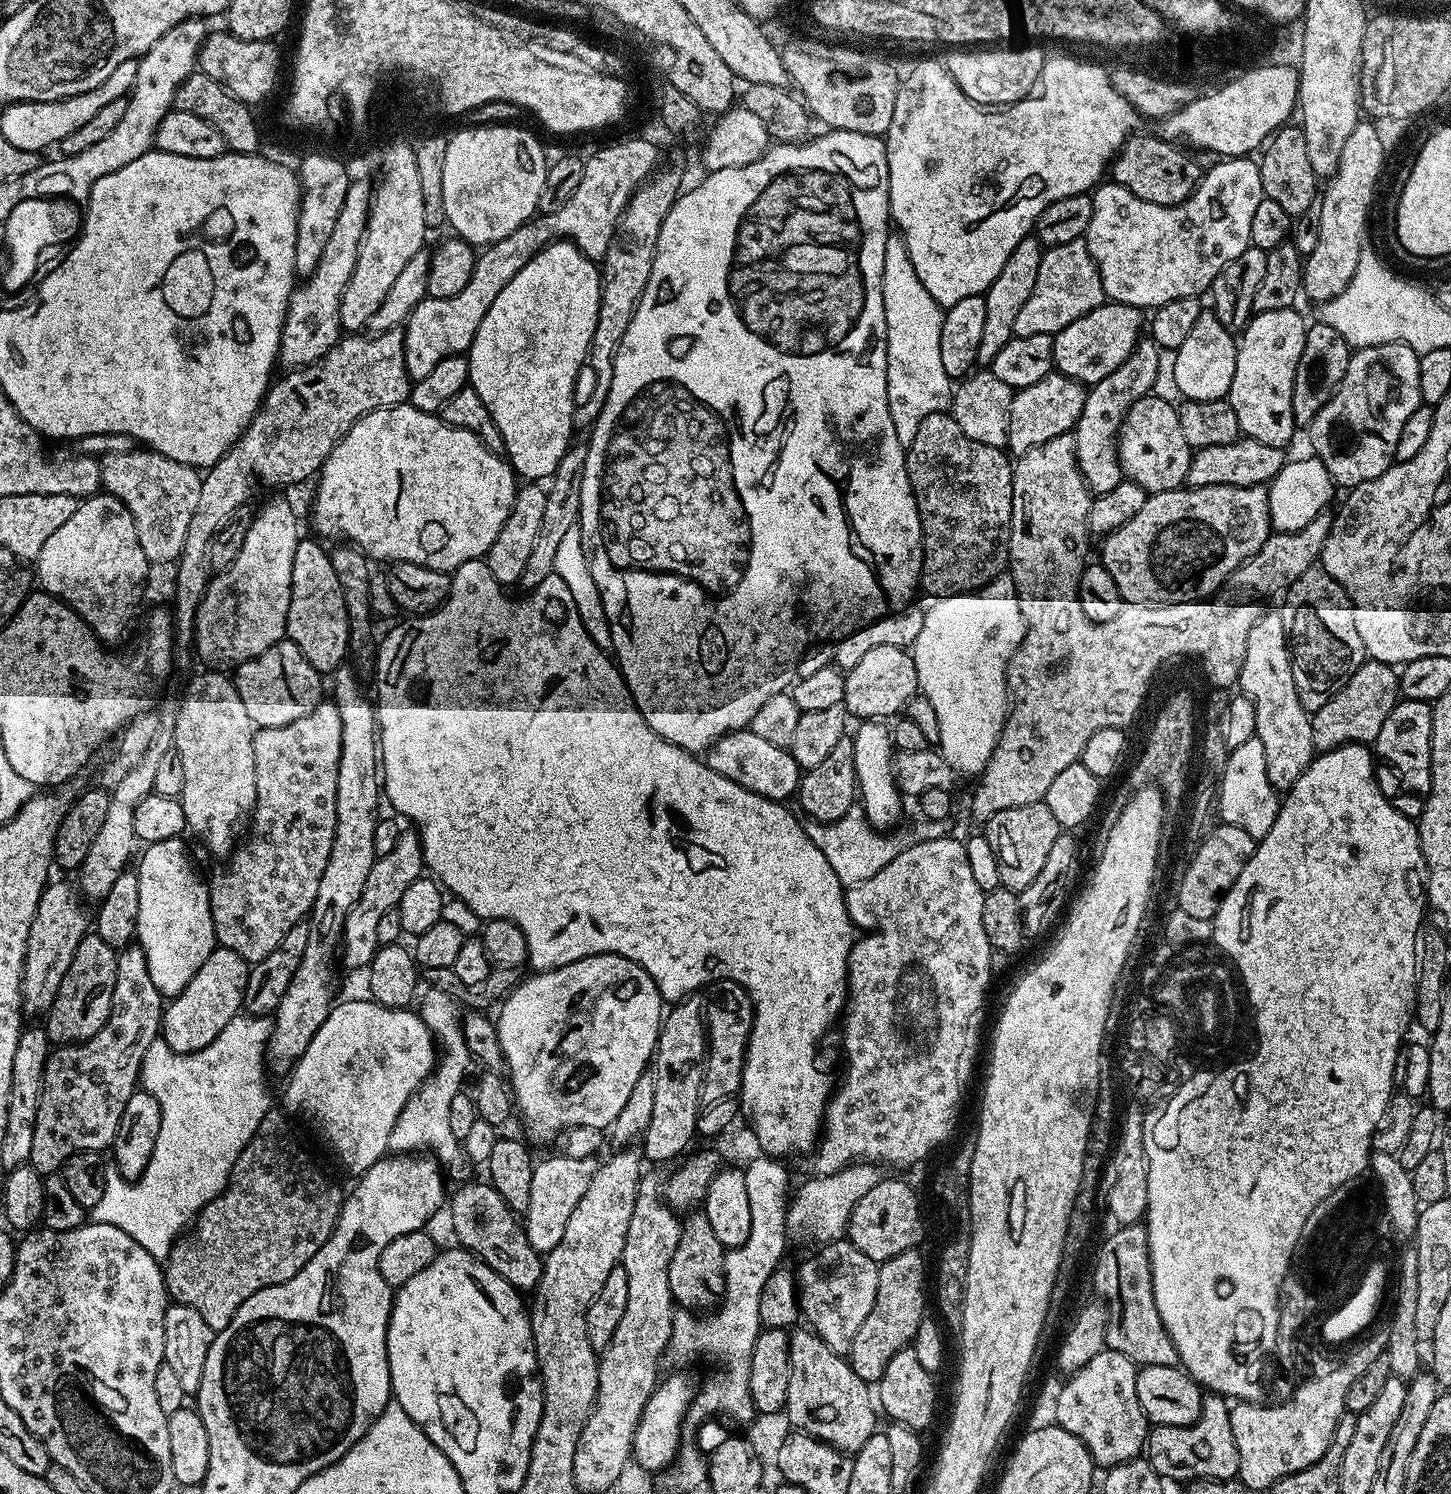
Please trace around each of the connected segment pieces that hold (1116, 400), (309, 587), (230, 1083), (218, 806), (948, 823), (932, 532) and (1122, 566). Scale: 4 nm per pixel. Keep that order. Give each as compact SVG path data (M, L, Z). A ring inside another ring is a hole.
M1142 338L1136 343L1134 350L1130 350L1130 358L1126 358L1126 362L1122 362L1122 366L1114 370L1114 374L1106 374L1102 382L1087 389L1088 397L1082 406L1082 414L1076 423L1074 435L1078 470L1089 493L1101 496L1120 484L1120 456L1116 453L1120 427L1126 418L1128 408L1134 406L1138 398L1149 395L1155 389L1152 387L1160 376L1160 356L1162 349L1150 338Z
M301 539L294 550L286 636L294 642L294 646L298 646L298 650L302 650L302 654L306 654L306 662L310 662L317 672L331 674L345 663L349 655L348 615L329 549L324 549L319 539L311 539Z
M239 1014L222 1027L222 1032L208 1046L197 1052L176 1053L161 1038L148 1047L140 1067L139 1083L143 1091L154 1094L160 1103L162 1126L158 1130L158 1142L154 1142L154 1154L139 1180L123 1180L119 1172L105 1171L104 1193L98 1206L90 1209L95 1223L126 1230L157 1262L167 1261L168 1251L195 1220L196 1213L223 1192L234 1162L238 1162L238 1154L252 1141L262 1118L273 1107L268 1097L269 1073L266 1071L271 1037L269 1017Z
M204 670L201 676L196 676L188 684L188 689L184 692L184 697L178 700L178 707L176 710L176 725L174 726L174 734L172 735L172 742L174 750L178 754L178 758L182 758L182 794L178 798L182 810L184 811L184 822L187 831L193 832L210 851L221 858L227 857L233 851L236 840L236 827L240 823L249 819L250 813L256 806L256 767L254 766L254 742L252 741L254 735L254 725L250 714L246 714L246 706L242 706L242 698L238 698L238 690L235 683L231 679L228 680L223 671L220 670Z
M854 806L842 818L838 818L834 824L822 824L819 822L808 822L804 824L806 834L818 850L830 862L830 870L838 874L838 882L843 884L845 889L858 886L858 882L866 882L866 878L874 878L886 862L894 862L902 850L906 850L919 840L937 840L949 835L954 826L952 820L926 820L921 819L917 828L908 828L905 832L893 831L885 834L883 831L873 828L872 823L864 815L863 807ZM896 832L896 833L895 833ZM892 835L893 836L888 836Z
M939 412L930 414L930 418L922 418L914 442L910 442L905 451L904 469L910 478L910 490L920 515L922 558L918 584L922 592L924 588L928 598L978 592L1005 575L1008 568L1008 539L1012 529L1013 467L1013 461L1004 448L986 446L970 438L955 415Z
M1263 484L1249 488L1210 486L1189 488L1181 486L1173 492L1154 492L1148 501L1123 526L1103 537L1104 549L1099 559L1104 569L1114 578L1118 590L1130 604L1174 604L1183 606L1193 600L1204 600L1220 583L1268 541L1268 489Z

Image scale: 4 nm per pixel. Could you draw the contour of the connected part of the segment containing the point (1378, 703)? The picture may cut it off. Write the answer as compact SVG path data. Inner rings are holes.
M1365 659L1364 665L1354 670L1350 682L1346 682L1326 706L1311 713L1313 749L1321 753L1341 748L1344 744L1371 745L1378 738L1378 730L1382 730L1382 722L1390 718L1390 710L1394 710L1399 696L1397 669L1391 664Z

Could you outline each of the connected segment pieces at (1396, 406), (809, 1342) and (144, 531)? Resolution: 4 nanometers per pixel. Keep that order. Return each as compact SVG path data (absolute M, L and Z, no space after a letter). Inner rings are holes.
M1379 344L1353 351L1349 355L1346 374L1336 387L1336 393L1306 426L1308 440L1316 451L1313 452L1315 459L1326 466L1329 477L1337 485L1345 484L1345 489L1351 490L1357 484L1370 482L1370 478L1378 478L1378 474L1386 471L1396 460L1396 447L1402 435L1402 426L1406 426L1406 418L1410 418L1410 414L1414 414L1422 402L1418 390L1419 361L1418 353L1405 344Z
M804 1327L805 1329L799 1328L795 1329L795 1331L797 1330L796 1333L794 1331L791 1333L788 1342L790 1386L786 1394L783 1411L788 1412L788 1420L792 1423L793 1429L810 1434L814 1438L834 1446L839 1452L854 1454L862 1446L862 1442L866 1442L866 1438L870 1438L878 1428L878 1424L876 1424L878 1408L874 1403L873 1393L872 1396L868 1393L869 1385L862 1378L858 1378L858 1374L854 1374L854 1370L841 1353L836 1352L830 1346L826 1346L823 1338L817 1336L807 1327Z
M113 450L99 457L103 491L121 500L126 510L130 510L143 551L147 548L176 548L181 552L186 542L186 530L190 530L190 518L194 518L194 509L198 507L201 473L189 464L166 458L161 452L139 451Z

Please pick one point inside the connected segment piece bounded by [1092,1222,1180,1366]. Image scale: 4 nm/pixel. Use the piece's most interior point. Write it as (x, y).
(1123, 1277)

